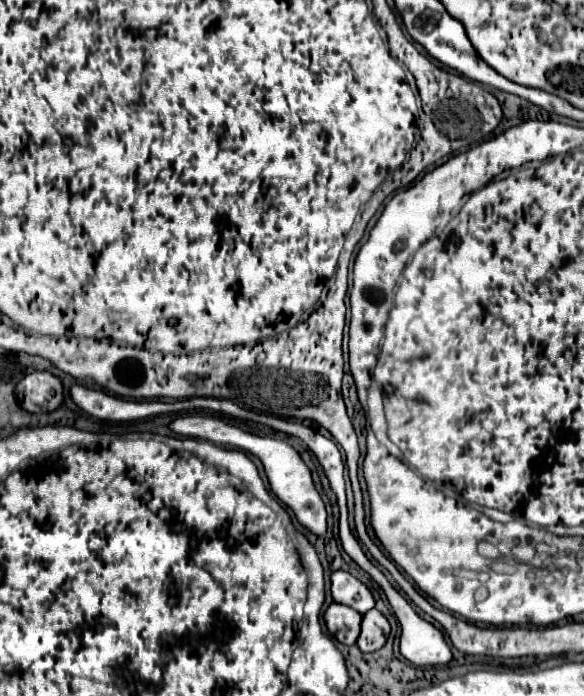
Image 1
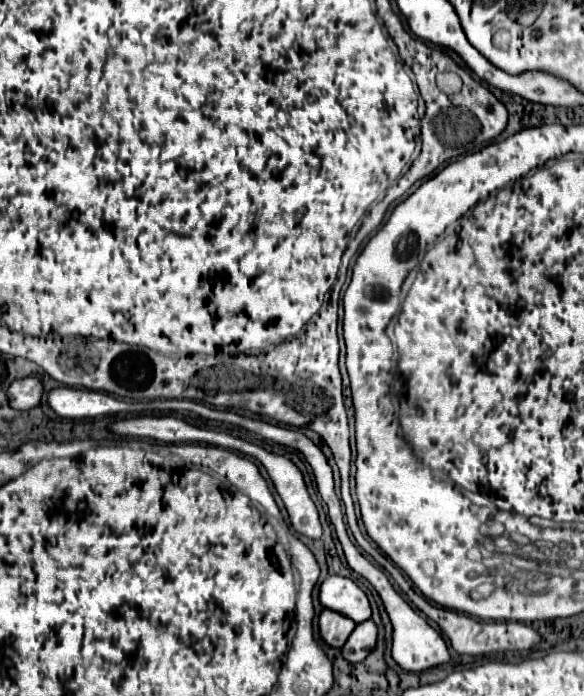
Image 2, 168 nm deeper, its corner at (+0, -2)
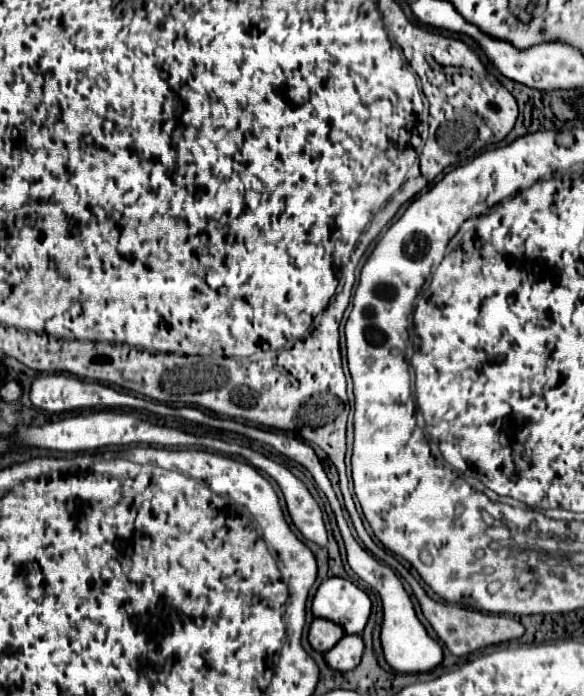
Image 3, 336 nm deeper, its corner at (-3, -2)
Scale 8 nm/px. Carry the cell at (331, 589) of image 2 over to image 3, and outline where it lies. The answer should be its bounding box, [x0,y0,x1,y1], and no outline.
[313,578,371,634]

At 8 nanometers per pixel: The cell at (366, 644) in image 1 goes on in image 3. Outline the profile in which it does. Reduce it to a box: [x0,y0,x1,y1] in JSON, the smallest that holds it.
[325,634,365,672]

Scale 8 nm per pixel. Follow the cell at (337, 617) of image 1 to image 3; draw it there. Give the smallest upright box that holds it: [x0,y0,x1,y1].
[309,618,345,652]

